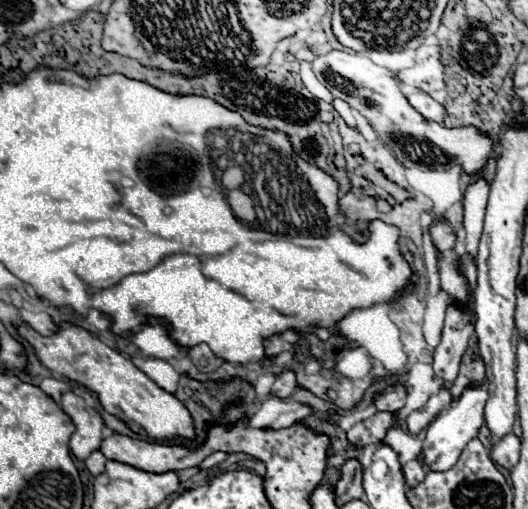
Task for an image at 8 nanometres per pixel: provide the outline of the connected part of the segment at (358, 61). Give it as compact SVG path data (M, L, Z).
M330 51L324 57L316 57L312 61L312 69L314 69L318 81L334 97L346 101L360 115L364 115L364 119L372 125L372 129L382 139L382 143L392 149L392 153L404 167L442 171L442 169L450 169L452 165L458 163L464 167L466 173L478 175L478 171L484 167L486 159L490 155L496 155L496 153L492 153L490 139L486 135L480 135L474 127L446 129L440 123L424 119L404 97L396 71L376 65L366 55Z

